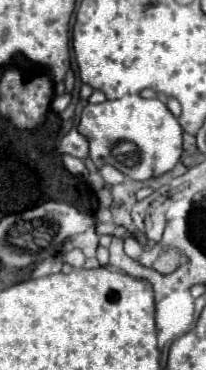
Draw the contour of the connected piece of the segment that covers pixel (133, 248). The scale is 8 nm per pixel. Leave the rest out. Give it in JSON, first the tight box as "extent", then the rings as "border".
{"extent":[124,237,142,261],"border":[[[128,237],[128,239],[124,241],[124,251],[126,251],[126,255],[128,255],[128,257],[132,257],[132,259],[140,261],[140,255],[142,255],[142,247],[138,245],[138,241],[136,241],[134,237]]]}

